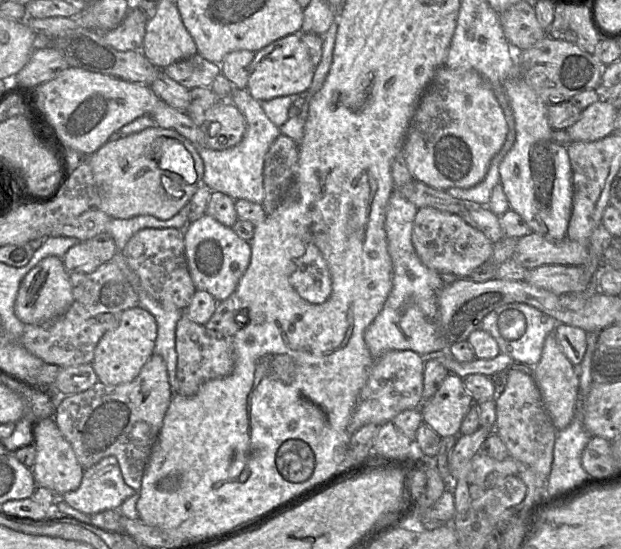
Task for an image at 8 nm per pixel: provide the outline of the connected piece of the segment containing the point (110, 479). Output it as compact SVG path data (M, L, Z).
M107 456L92 467L83 471L81 485L75 491L57 498L57 512L54 516L66 515L85 524L91 524L90 516L104 510L119 510L122 503L137 491L128 486L122 476L115 456Z

